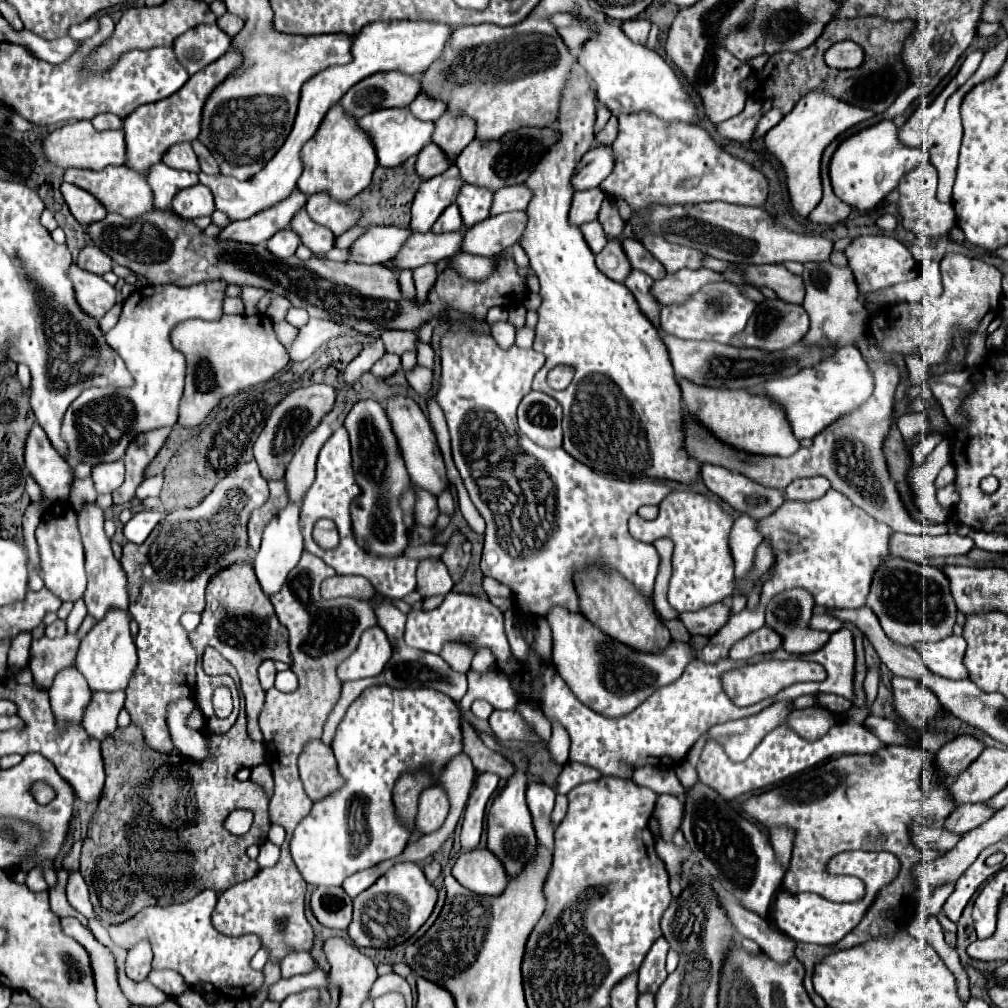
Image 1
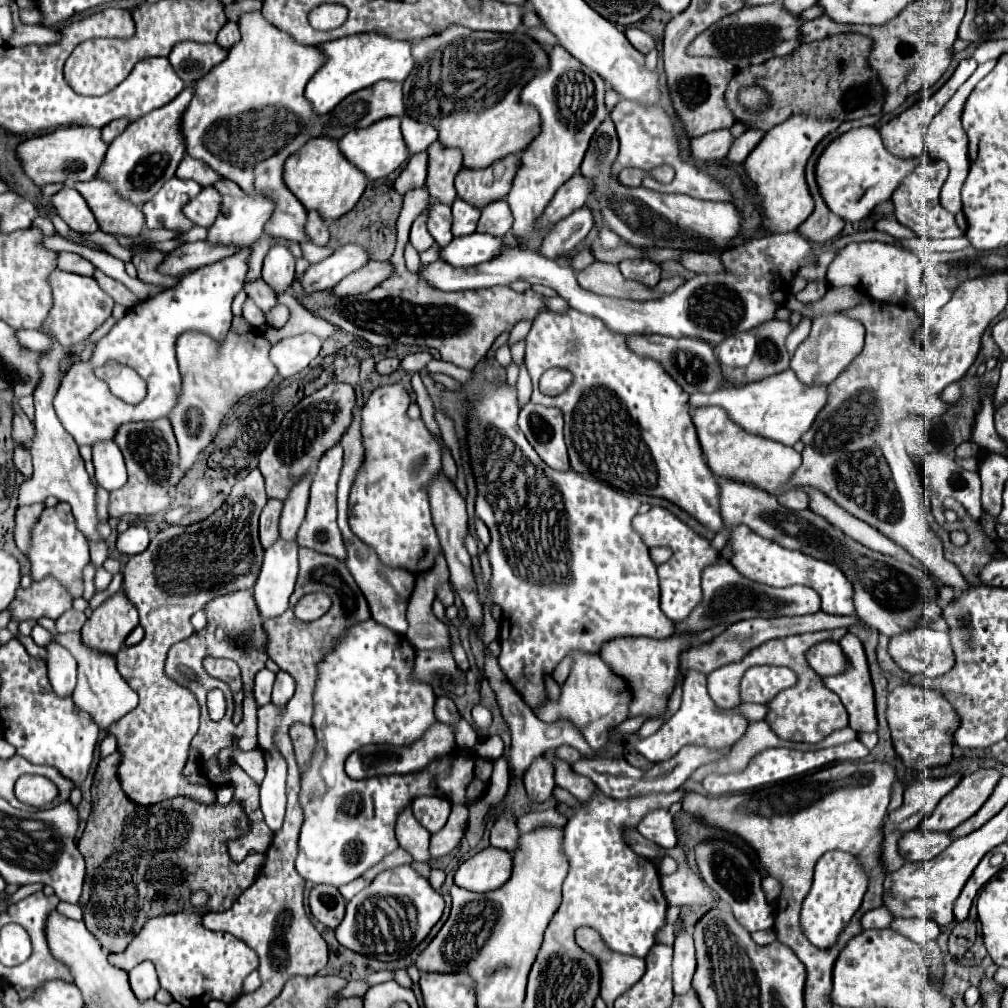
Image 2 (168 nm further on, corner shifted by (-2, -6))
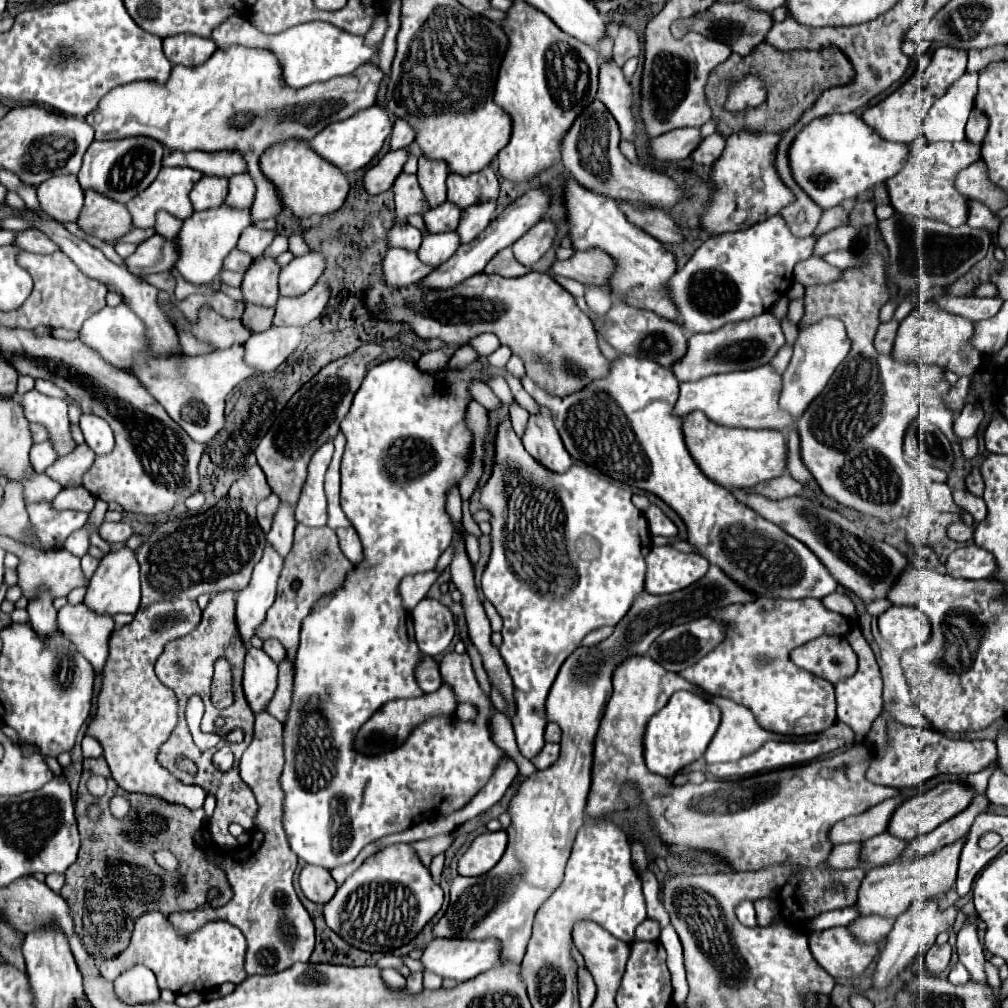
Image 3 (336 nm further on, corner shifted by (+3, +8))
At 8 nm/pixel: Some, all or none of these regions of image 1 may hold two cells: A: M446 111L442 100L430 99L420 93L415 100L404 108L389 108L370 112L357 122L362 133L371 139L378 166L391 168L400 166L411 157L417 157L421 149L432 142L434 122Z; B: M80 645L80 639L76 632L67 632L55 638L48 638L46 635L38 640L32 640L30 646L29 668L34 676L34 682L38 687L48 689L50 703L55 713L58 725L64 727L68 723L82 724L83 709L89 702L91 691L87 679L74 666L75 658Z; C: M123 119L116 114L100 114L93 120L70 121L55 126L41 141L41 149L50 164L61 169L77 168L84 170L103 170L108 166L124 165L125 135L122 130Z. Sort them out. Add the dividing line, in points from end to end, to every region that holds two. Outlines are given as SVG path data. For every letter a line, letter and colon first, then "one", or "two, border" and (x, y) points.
A: two, border (408, 107), (418, 119), (433, 123)
B: two, border (73, 665), (70, 664), (63, 667), (52, 678), (48, 688)
C: two, border (91, 121), (91, 124), (99, 130), (121, 129)

